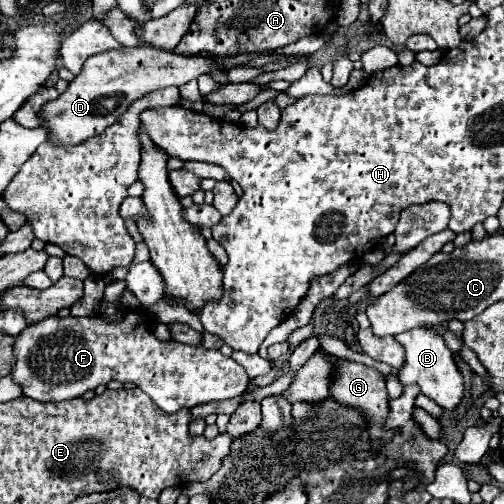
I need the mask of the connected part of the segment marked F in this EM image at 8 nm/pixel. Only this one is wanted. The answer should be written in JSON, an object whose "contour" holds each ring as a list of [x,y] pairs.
{"contour":[[[131,310],[121,320],[109,322],[103,314],[93,316],[47,316],[37,324],[27,326],[13,344],[13,368],[11,378],[21,386],[23,394],[37,402],[61,402],[79,398],[89,390],[95,390],[99,384],[109,380],[133,382],[137,384],[163,412],[177,412],[179,408],[193,408],[195,404],[235,398],[247,388],[247,374],[243,368],[229,356],[223,356],[219,350],[207,350],[203,346],[195,348],[183,342],[163,342],[151,332],[153,318],[147,310]]]}

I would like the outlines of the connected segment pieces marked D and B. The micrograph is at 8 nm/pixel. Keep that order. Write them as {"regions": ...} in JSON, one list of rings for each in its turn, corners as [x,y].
{"regions":[[[[127,48],[107,50],[85,60],[81,72],[69,82],[67,90],[55,100],[47,100],[39,110],[41,126],[47,130],[47,142],[61,148],[77,146],[87,138],[103,134],[127,108],[155,88],[181,86],[199,76],[213,76],[215,72],[227,72],[229,68],[209,56],[181,56],[177,52],[163,52],[155,48]]],[[[415,328],[411,332],[403,332],[403,336],[395,336],[405,348],[405,366],[399,370],[401,384],[417,384],[421,392],[433,398],[439,406],[453,410],[463,396],[463,378],[453,362],[453,354],[449,352],[443,338],[431,328]]]]}

